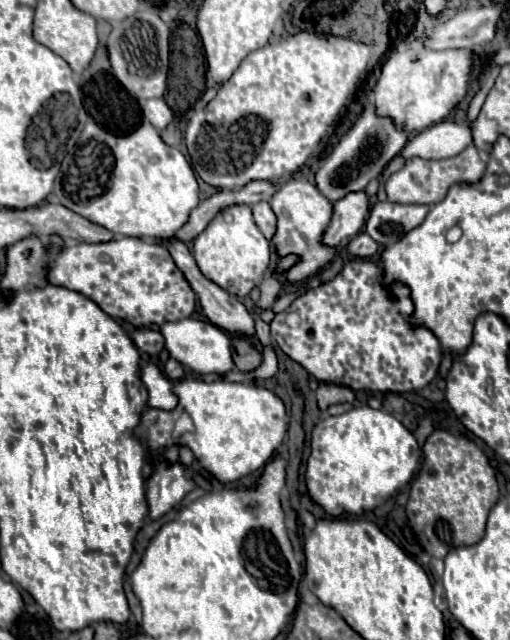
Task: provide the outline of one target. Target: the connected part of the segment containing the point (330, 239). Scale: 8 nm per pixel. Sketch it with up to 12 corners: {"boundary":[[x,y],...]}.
{"boundary":[[364,190],[334,202],[324,244],[356,236],[368,214]]}

